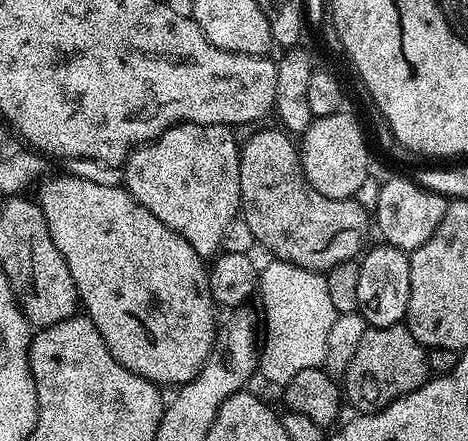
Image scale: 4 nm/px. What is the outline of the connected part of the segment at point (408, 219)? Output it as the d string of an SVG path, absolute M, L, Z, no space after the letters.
M395 176L392 180L387 180L379 188L379 193L375 196L375 212L373 208L373 224L386 243L392 244L402 252L412 253L441 226L441 218L445 218L449 200L440 194L428 188L421 187L414 179L406 180L403 176Z

